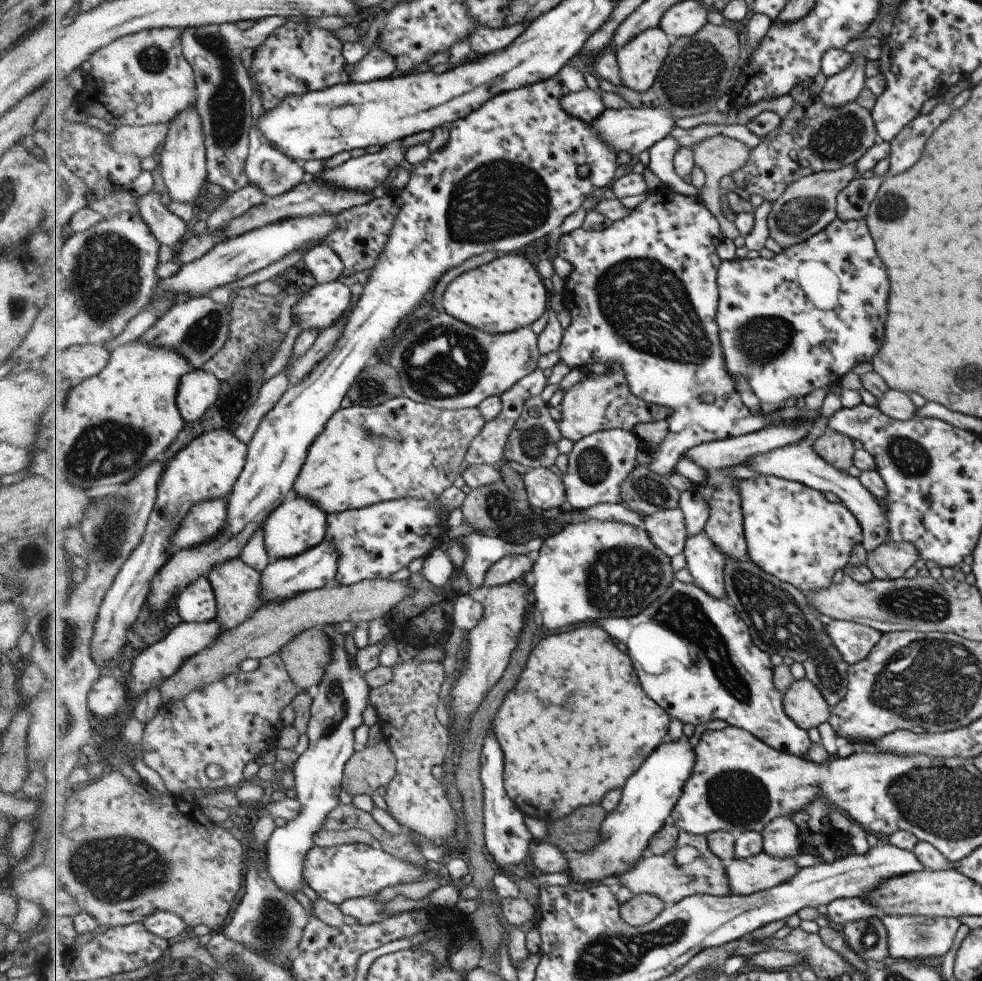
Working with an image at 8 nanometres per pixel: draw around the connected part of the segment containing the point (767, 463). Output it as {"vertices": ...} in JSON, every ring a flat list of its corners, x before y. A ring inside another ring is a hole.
{"vertices":[[828,392,827,396,823,398,823,402,819,408,819,416,813,420,809,436,807,436,803,442,793,444,793,446,785,446,785,448,771,450,771,452,767,452,767,454,751,456,745,466,752,471,758,472,759,475,777,476,778,478,801,482,821,493,833,493,839,498,841,504,851,512,855,520,857,520,857,524,859,524,861,532,863,532,861,546,867,553,871,552,871,550,875,550,877,546,884,544,885,540,887,540,887,522,885,522,885,517,883,516,883,507,877,504,877,500,875,500,867,490,863,489,863,486,859,484,858,478,853,478,853,476,849,476,846,472,841,472,841,470,835,470,833,466,829,466,827,462,813,452,813,440,825,432,829,416,841,407,839,397]]}

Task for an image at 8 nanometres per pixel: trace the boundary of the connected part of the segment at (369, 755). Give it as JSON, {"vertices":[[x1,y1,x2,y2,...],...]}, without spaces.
{"vertices":[[386,739,362,749,344,769,343,789,351,798,359,794,376,797,377,790,388,788,396,776,397,756]]}

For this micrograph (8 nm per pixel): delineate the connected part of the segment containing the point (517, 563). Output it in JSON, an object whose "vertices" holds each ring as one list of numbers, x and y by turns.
{"vertices":[[534,554,507,556,487,570,483,587,502,586,514,581,522,581,525,574,533,571,533,566,535,566]]}

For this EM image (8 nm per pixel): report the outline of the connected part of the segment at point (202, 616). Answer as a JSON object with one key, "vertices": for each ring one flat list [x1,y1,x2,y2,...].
{"vertices":[[207,577,187,586,176,600,176,610,185,623,211,622,218,614,216,590]]}

